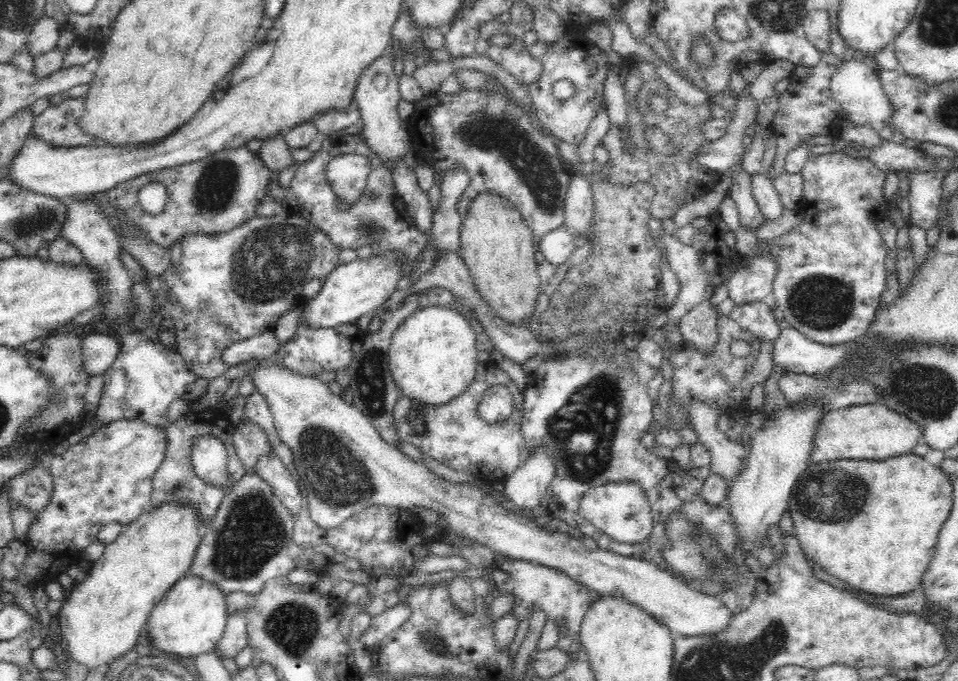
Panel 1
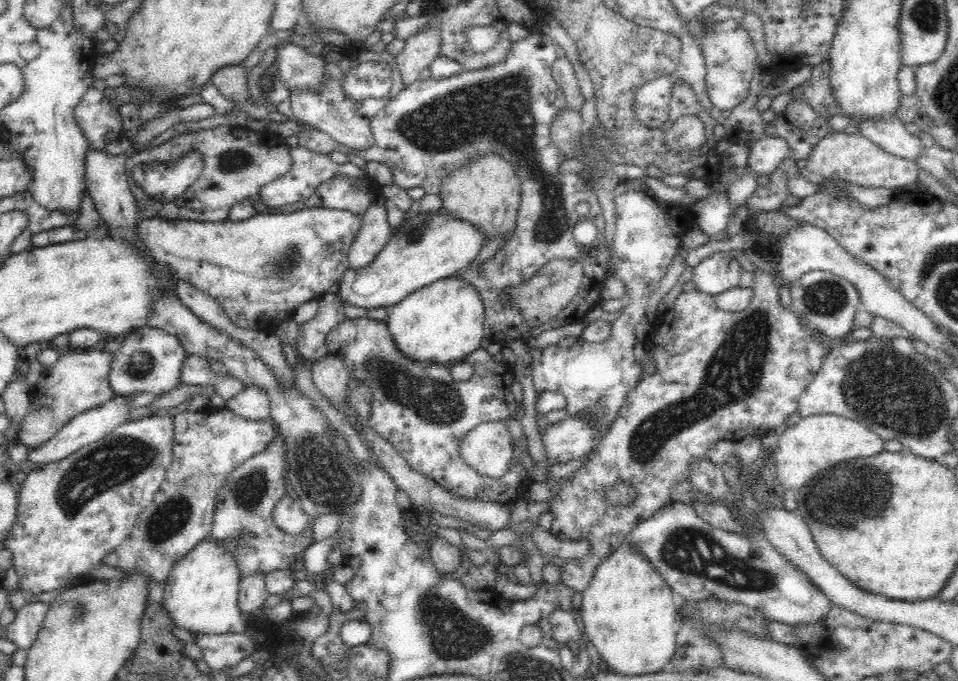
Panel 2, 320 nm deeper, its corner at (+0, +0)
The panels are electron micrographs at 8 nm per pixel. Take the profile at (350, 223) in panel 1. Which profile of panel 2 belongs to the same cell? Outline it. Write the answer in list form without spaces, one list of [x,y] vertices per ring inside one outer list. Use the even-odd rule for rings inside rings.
[[[297,145],[295,148],[288,149],[291,156],[291,171],[286,177],[274,180],[264,186],[260,187],[258,194],[258,201],[266,206],[284,206],[284,204],[292,204],[292,202],[300,202],[306,200],[312,192],[320,189],[320,184],[330,177],[337,175],[346,175],[354,179],[364,179],[367,177],[367,172],[358,168],[356,164],[348,162],[348,164],[336,164],[328,154],[314,152],[302,146]]]

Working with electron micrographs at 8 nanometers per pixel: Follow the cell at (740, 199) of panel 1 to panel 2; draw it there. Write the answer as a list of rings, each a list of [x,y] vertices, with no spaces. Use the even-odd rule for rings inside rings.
[[[761,269],[757,270],[753,277],[753,297],[748,308],[743,311],[723,311],[714,302],[714,296],[700,292],[698,289],[682,291],[675,298],[674,305],[664,312],[660,313],[659,317],[652,322],[652,329],[643,340],[646,350],[648,350],[648,359],[654,366],[654,371],[649,374],[643,364],[639,382],[630,388],[624,396],[624,402],[616,414],[610,428],[604,433],[599,444],[586,457],[586,462],[576,468],[571,476],[566,479],[554,480],[547,479],[542,482],[534,481],[526,490],[525,495],[530,501],[547,502],[548,512],[552,515],[552,524],[549,528],[550,533],[560,540],[568,541],[588,541],[590,543],[590,552],[586,556],[580,558],[564,558],[560,569],[560,579],[565,586],[576,592],[584,591],[594,577],[595,570],[600,564],[600,560],[608,556],[612,552],[612,548],[618,548],[625,538],[634,530],[635,526],[642,519],[650,518],[657,510],[660,510],[664,505],[671,502],[671,490],[676,483],[682,481],[690,481],[691,466],[702,459],[708,458],[707,452],[709,448],[720,441],[739,441],[746,436],[764,437],[766,433],[786,422],[786,419],[793,412],[798,410],[799,396],[803,394],[804,388],[811,384],[819,375],[819,370],[822,368],[823,360],[826,355],[832,350],[835,342],[829,341],[825,338],[820,338],[818,335],[813,336],[810,327],[807,327],[802,321],[802,318],[796,314],[792,308],[784,306],[781,303],[778,288],[774,282],[774,278],[770,276],[769,272],[763,272]],[[624,483],[624,485],[632,485],[636,496],[632,496],[632,502],[626,504],[617,504],[617,502],[610,502],[607,500],[607,490],[611,489],[615,484]]]

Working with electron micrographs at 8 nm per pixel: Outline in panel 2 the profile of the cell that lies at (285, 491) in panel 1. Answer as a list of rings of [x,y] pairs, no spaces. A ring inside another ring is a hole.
[[[288,495],[276,504],[272,518],[276,527],[290,536],[303,535],[310,526],[309,519],[299,500]]]

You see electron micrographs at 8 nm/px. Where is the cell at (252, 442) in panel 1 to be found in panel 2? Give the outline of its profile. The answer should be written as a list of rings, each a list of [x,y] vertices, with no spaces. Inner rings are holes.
[[[246,385],[232,398],[224,400],[224,407],[248,420],[269,418],[270,397],[261,386]]]

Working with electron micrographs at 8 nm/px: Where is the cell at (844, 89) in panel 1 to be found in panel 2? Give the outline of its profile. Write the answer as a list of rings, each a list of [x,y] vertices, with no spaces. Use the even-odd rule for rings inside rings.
[[[862,119],[856,125],[859,134],[874,142],[879,148],[897,158],[912,160],[918,164],[919,156],[926,154],[927,148],[922,144],[920,138],[909,134],[900,119],[878,119],[871,122],[870,119]]]

